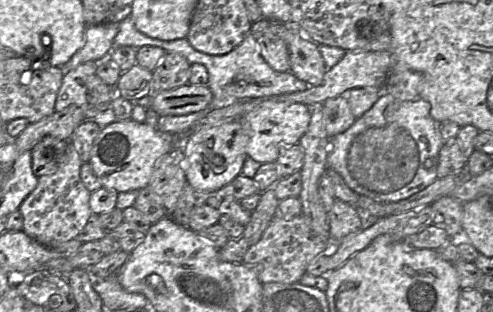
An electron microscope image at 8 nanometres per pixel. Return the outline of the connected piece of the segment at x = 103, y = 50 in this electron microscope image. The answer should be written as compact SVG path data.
M110 22L87 26L83 46L74 53L68 62L60 66L63 75L82 63L98 62L107 58L114 48L113 42L118 31L119 23Z

